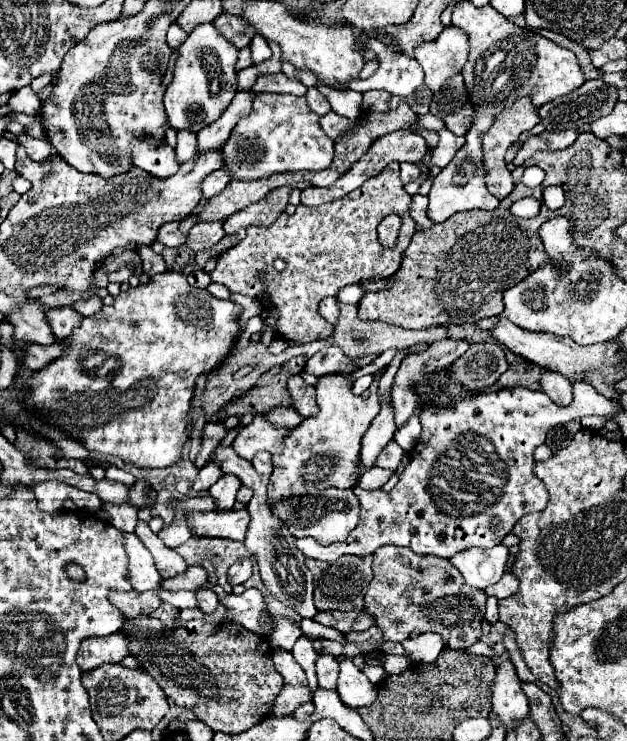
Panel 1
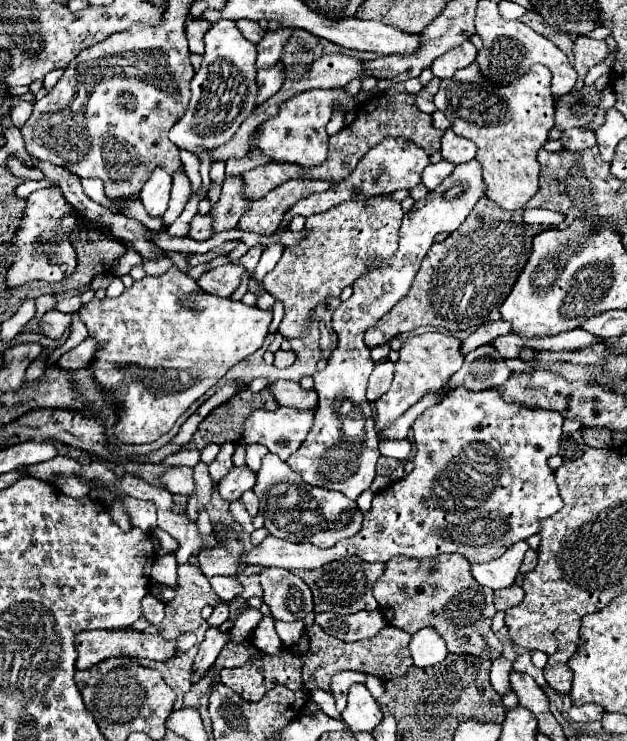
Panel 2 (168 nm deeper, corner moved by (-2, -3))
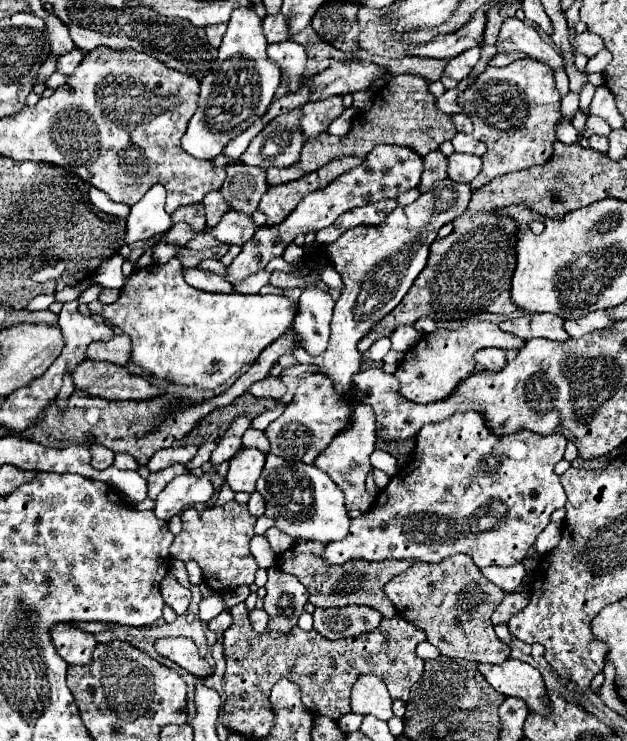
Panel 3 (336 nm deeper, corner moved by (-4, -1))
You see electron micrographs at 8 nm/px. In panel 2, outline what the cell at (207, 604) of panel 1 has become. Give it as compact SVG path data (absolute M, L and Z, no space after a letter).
M219 602L213 608L213 614L207 618L207 622L209 622L209 626L221 626L227 618L229 618L229 606L225 602Z

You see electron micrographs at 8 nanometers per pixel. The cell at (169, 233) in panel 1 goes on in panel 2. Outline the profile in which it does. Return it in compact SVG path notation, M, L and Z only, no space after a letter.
M197 214L197 216L191 220L191 224L189 224L187 236L193 238L193 240L197 240L197 242L203 242L203 240L211 238L213 232L211 232L211 222L209 222L209 218Z

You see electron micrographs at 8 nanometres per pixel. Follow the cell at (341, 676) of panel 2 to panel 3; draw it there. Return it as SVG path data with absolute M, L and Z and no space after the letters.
M359 676L351 692L351 710L355 714L371 714L379 720L389 720L393 716L391 696L387 686L377 676Z

